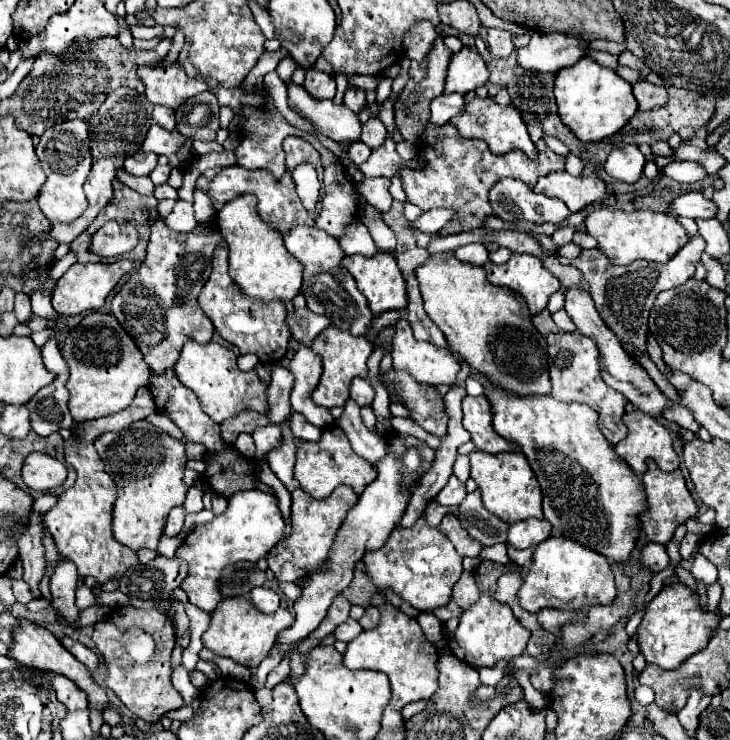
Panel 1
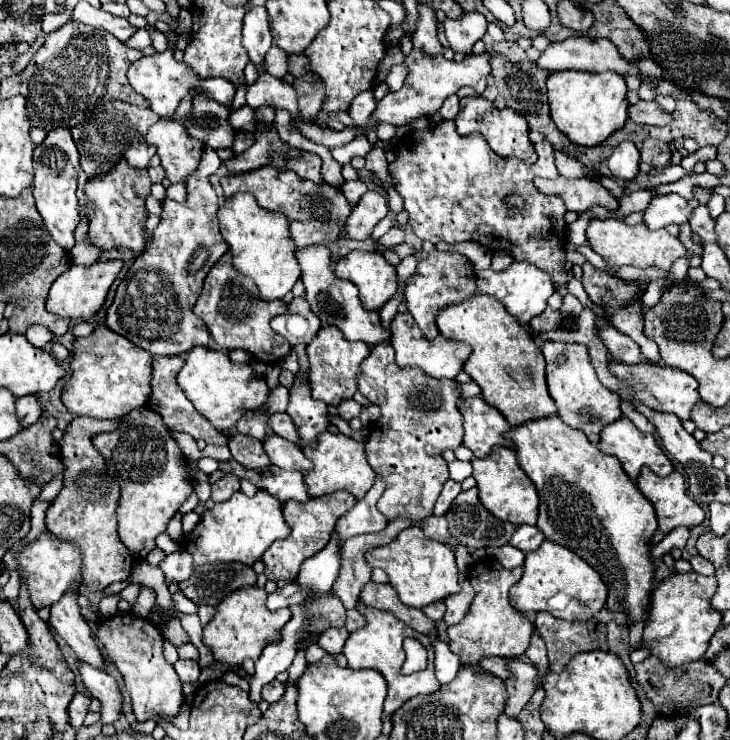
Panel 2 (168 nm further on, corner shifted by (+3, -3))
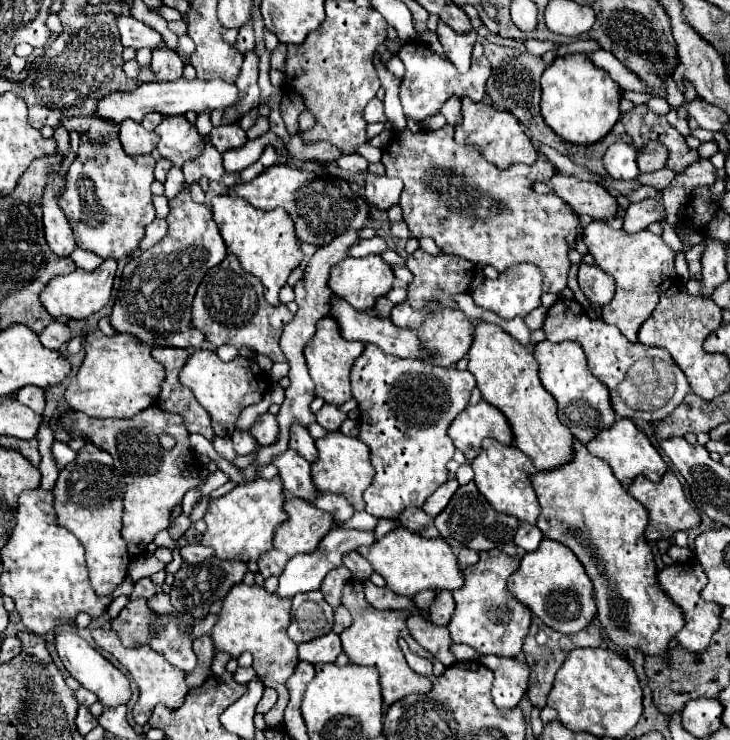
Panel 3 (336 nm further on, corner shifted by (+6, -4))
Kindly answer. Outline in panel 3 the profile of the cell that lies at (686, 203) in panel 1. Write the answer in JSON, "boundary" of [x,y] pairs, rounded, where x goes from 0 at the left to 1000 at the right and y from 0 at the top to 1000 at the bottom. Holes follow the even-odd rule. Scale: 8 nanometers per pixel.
{"boundary":[[[896,272],[863,274],[860,282],[855,282],[855,288],[852,288],[852,296],[855,296],[852,309],[855,309],[858,315],[879,312],[879,309],[885,309],[890,301],[904,299],[907,288],[910,288],[910,280],[899,277]]]}

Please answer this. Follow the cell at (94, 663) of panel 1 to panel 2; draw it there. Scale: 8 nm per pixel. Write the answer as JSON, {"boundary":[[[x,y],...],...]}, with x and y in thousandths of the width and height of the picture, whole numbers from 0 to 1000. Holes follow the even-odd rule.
{"boundary":[[[105,892],[103,900],[116,930],[125,935],[125,941],[130,941],[138,949],[138,976],[141,978],[158,976],[166,962],[166,938],[155,914],[149,914],[144,905],[114,897],[114,892]]]}

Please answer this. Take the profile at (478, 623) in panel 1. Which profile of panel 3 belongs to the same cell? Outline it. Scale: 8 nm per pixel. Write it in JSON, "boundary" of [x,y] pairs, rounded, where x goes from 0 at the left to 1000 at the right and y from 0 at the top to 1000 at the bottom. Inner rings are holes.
{"boundary":[[[682,739],[674,745],[658,745],[655,750],[658,758],[636,769],[636,793],[622,799],[625,823],[619,839],[614,842],[616,858],[622,869],[638,869],[658,885],[707,888],[715,880],[715,866],[729,839],[726,823],[707,812],[707,807],[701,807],[693,793],[696,780],[712,764],[712,753],[693,753],[693,747],[685,747]]]}

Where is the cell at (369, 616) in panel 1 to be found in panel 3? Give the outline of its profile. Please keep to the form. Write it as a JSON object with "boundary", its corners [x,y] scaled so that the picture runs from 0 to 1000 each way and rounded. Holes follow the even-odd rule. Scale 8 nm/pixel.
{"boundary":[[[468,818],[458,826],[458,845],[455,845],[455,853],[458,855],[468,855],[477,845],[479,845],[479,839],[482,839],[482,834],[479,834],[479,828],[477,828],[477,823],[471,823]]]}

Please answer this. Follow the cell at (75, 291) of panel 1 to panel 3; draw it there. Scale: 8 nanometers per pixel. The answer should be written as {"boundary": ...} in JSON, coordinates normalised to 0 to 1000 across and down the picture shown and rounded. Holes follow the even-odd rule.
{"boundary":[[[145,350],[134,364],[129,366],[115,366],[115,364],[104,364],[93,372],[82,372],[74,374],[63,391],[55,399],[58,412],[63,415],[63,420],[71,428],[82,428],[90,426],[96,431],[118,431],[126,423],[137,420],[153,399],[153,385],[156,385],[156,369],[159,369],[159,350]]]}

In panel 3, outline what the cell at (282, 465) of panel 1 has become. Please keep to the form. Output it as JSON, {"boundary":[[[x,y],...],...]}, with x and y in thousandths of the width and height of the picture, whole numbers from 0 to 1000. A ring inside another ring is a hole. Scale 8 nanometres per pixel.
{"boundary":[[[293,588],[293,593],[290,593],[290,601],[293,601],[296,612],[299,612],[304,620],[310,620],[310,623],[318,623],[318,620],[323,618],[315,591],[299,591],[299,588]]]}

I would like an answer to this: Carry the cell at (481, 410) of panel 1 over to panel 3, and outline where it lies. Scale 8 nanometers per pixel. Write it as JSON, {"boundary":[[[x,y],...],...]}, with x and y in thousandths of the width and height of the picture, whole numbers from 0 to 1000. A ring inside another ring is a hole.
{"boundary":[[[666,542],[655,547],[641,547],[616,574],[614,591],[622,596],[625,607],[630,607],[641,623],[647,623],[658,612],[658,599],[666,591],[674,591],[690,601],[701,601],[701,580],[696,566]]]}

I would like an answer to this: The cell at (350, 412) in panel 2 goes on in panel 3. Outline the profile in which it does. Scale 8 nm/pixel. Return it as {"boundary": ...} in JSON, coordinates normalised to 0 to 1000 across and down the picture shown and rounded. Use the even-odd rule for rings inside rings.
{"boundary":[[[447,545],[447,547],[433,558],[433,572],[438,572],[447,582],[463,582],[466,574],[468,574],[468,569],[471,569],[474,564],[477,564],[477,561],[468,558],[463,550]]]}

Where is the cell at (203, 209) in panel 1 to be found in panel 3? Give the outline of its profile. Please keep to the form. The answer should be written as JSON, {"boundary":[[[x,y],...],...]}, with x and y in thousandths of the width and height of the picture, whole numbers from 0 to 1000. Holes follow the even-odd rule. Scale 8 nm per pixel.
{"boundary":[[[252,155],[225,158],[211,177],[219,182],[219,209],[236,218],[241,226],[249,226],[258,215],[274,212],[274,207],[279,204],[279,191],[274,180],[263,166],[258,166]]]}

